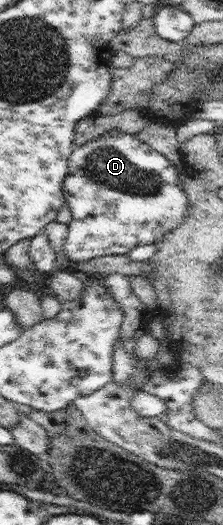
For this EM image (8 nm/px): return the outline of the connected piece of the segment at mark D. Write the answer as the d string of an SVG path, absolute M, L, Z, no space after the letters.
M115 129L84 145L75 146L70 154L69 174L62 187L65 204L73 215L68 221L67 240L61 251L65 264L98 256L126 255L136 246L154 244L172 231L187 216L188 199L179 179L178 168L135 134Z

